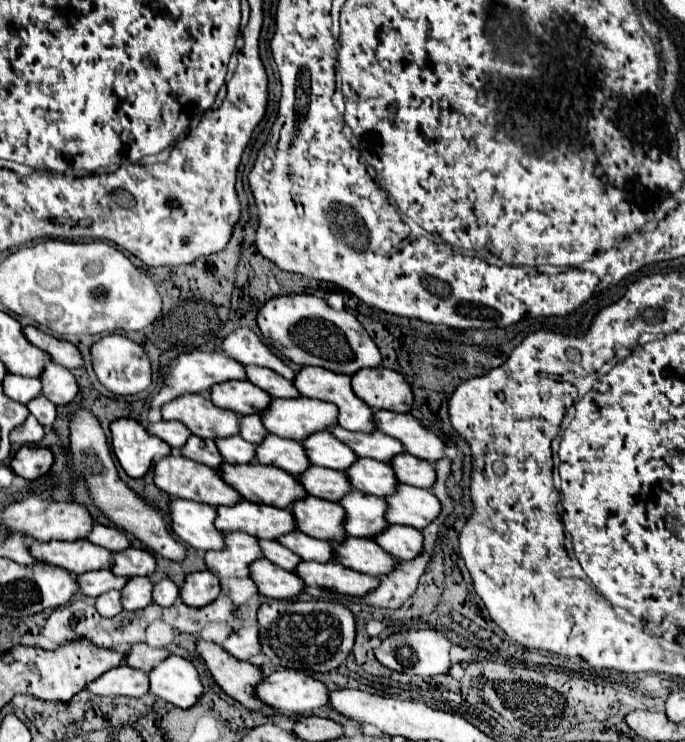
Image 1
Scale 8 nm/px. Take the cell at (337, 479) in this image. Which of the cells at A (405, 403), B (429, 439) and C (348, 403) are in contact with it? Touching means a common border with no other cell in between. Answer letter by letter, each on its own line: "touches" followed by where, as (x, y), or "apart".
A: apart
B: apart
C: apart

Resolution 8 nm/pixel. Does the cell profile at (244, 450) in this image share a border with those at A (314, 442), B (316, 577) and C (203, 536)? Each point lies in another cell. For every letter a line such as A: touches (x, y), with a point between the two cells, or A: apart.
A: apart
B: apart
C: apart

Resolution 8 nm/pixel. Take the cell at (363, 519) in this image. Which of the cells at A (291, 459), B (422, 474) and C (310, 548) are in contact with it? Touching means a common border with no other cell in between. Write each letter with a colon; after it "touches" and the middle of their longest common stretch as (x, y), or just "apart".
A: apart
B: apart
C: apart

